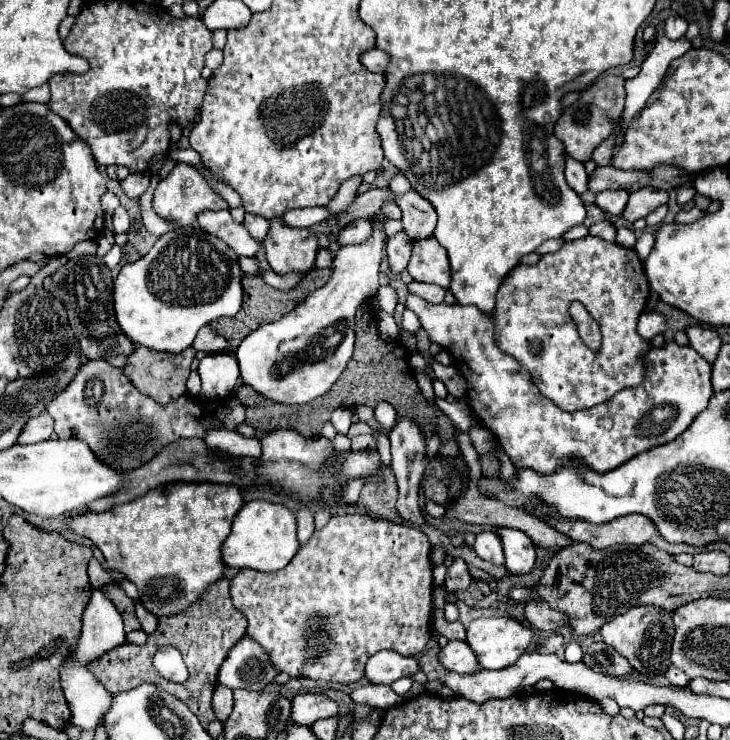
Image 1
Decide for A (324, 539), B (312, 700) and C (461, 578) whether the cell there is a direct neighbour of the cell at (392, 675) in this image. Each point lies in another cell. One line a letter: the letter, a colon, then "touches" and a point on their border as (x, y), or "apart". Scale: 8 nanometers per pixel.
A: touches (385, 649)
B: apart
C: apart

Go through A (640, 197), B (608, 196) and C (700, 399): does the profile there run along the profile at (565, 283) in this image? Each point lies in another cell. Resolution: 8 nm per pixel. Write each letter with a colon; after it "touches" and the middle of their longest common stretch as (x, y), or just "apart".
A: apart
B: apart
C: touches (547, 396)

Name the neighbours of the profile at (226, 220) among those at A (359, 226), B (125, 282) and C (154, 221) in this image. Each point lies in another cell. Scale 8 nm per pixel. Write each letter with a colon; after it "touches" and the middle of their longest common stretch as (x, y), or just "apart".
A: apart
B: touches (218, 238)
C: apart

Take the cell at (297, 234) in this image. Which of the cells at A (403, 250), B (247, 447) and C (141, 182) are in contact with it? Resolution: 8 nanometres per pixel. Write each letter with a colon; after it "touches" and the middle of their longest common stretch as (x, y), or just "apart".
A: apart
B: apart
C: apart

